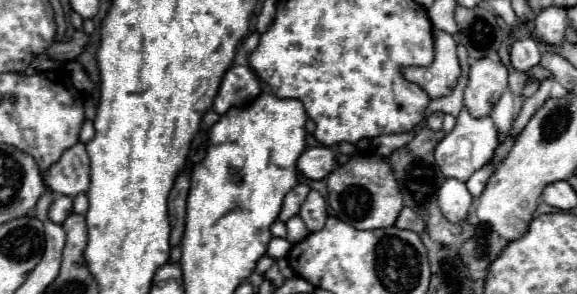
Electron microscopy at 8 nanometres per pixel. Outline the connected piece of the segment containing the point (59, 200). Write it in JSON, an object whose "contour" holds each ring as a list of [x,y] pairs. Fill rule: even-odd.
{"contour":[[[56,196],[50,206],[50,220],[62,224],[66,216],[72,212],[72,198],[70,196]]]}

